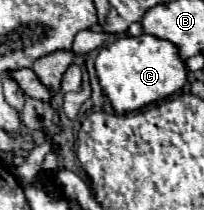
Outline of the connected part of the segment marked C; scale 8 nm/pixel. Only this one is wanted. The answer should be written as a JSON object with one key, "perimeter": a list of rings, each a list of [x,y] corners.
{"perimeter":[[[146,33],[140,37],[122,37],[100,49],[96,57],[96,71],[100,85],[116,113],[136,111],[148,103],[170,97],[184,87],[188,77],[188,69],[180,59],[178,47],[166,39],[158,39]]]}

